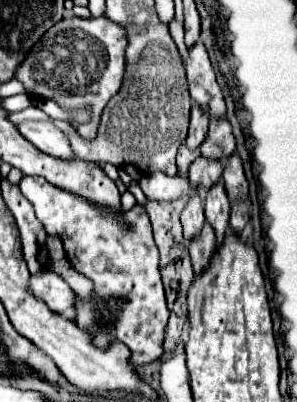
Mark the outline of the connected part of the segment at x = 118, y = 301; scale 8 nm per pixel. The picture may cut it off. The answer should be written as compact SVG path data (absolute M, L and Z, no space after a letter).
M24 176L20 192L34 206L36 218L44 224L44 230L50 236L62 238L72 268L94 282L92 300L88 304L76 304L76 324L90 330L96 336L94 342L98 346L106 346L108 342L108 338L100 338L100 334L112 334L124 342L132 352L130 362L134 366L160 360L164 354L162 340L170 312L166 308L158 248L152 238L146 210L138 204L128 212L92 206L88 200L82 200L82 196L62 192L62 188L54 188L40 176Z

